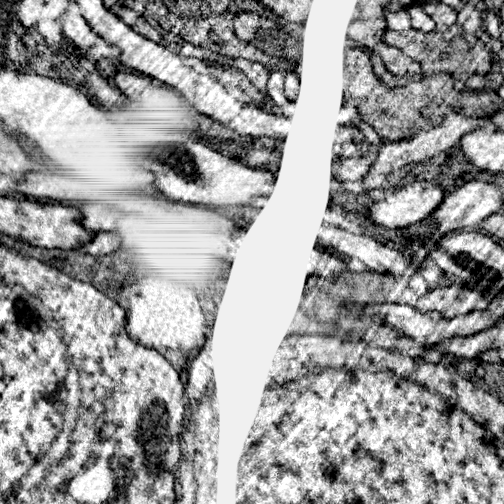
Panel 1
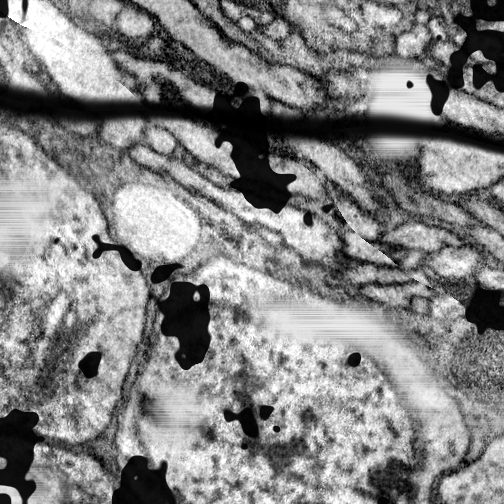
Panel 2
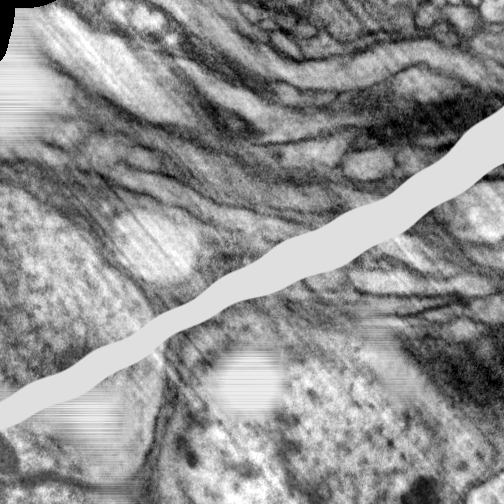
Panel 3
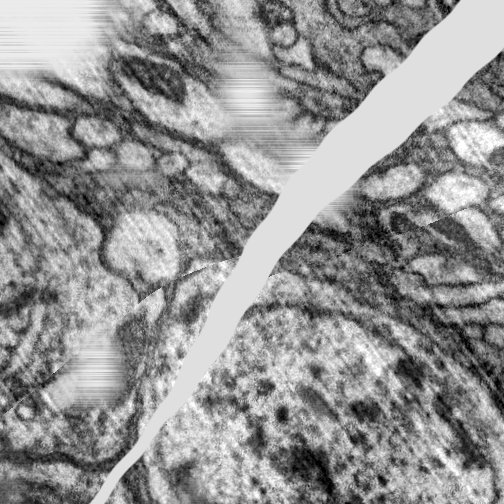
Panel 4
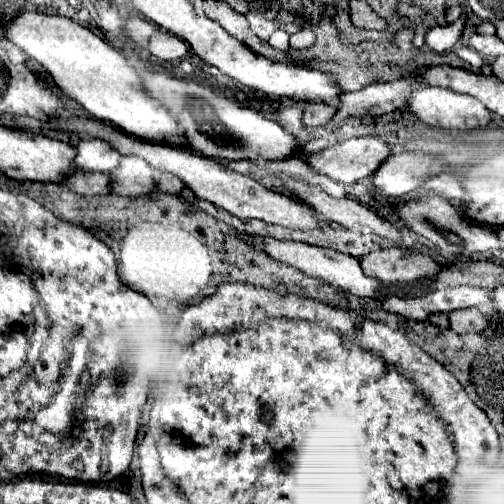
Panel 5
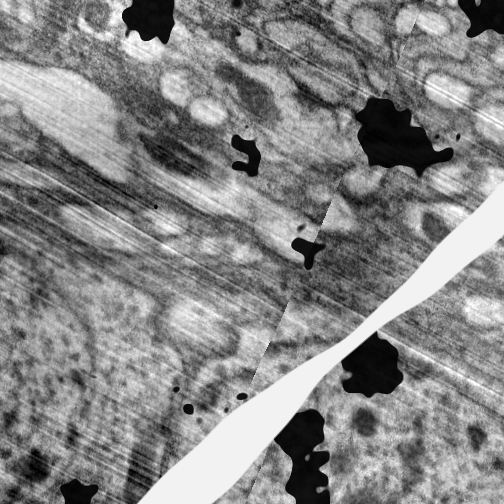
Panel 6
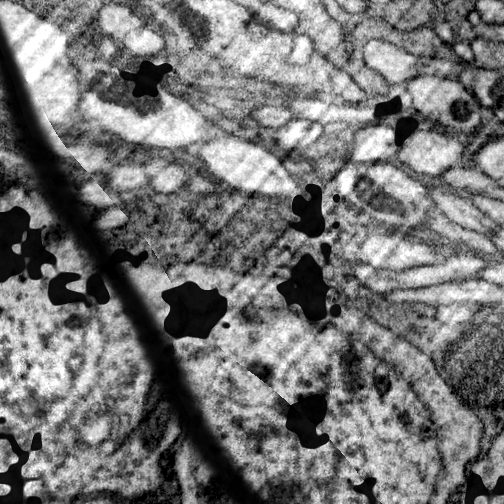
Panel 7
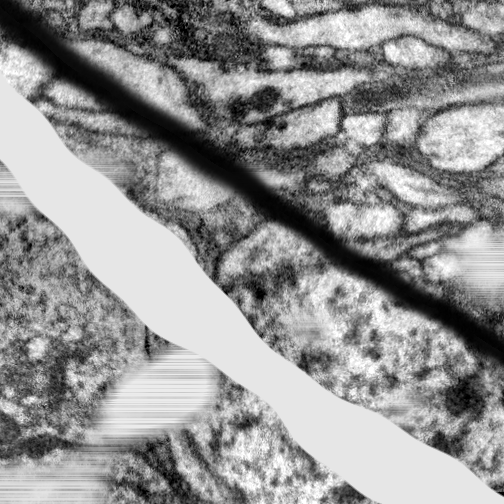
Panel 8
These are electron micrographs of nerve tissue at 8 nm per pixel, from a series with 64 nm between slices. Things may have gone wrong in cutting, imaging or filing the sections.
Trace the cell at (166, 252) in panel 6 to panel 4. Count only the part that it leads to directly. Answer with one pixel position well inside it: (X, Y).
(97, 159)

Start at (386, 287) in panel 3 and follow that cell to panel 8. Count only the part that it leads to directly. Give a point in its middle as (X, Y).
(370, 221)

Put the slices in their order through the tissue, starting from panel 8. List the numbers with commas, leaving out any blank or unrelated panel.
8, 3, 2, 5, 1, 4, 7, 6

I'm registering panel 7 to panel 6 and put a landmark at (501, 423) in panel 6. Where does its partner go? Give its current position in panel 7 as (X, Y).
(408, 378)

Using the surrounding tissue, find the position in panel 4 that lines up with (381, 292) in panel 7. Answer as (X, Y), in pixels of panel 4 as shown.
(435, 307)

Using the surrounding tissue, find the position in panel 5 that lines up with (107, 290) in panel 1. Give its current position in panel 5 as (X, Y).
(102, 231)

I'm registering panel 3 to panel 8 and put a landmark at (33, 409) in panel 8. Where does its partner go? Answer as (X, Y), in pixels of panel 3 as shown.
(34, 434)

